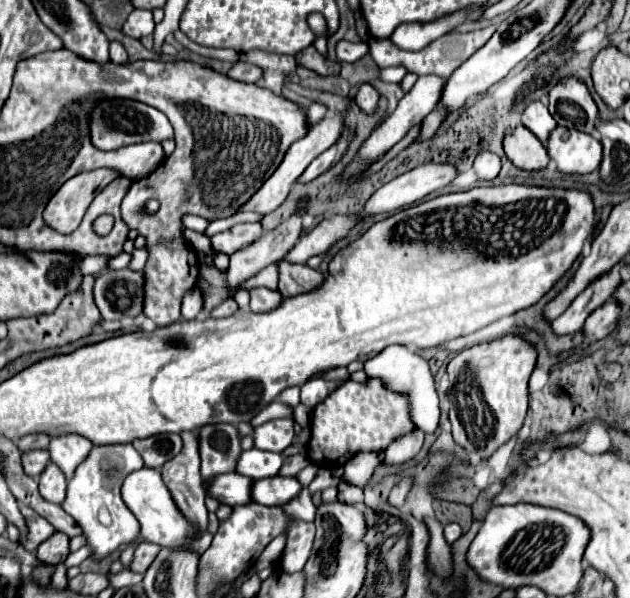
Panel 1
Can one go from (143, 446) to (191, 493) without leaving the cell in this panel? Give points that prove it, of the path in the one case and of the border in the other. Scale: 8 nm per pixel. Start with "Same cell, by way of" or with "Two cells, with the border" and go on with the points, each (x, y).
Two cells, with the border (161, 470), (163, 468), (163, 465), (165, 465), (167, 461), (173, 460), (173, 457), (176, 457), (184, 449), (184, 441), (182, 440), (181, 434)

